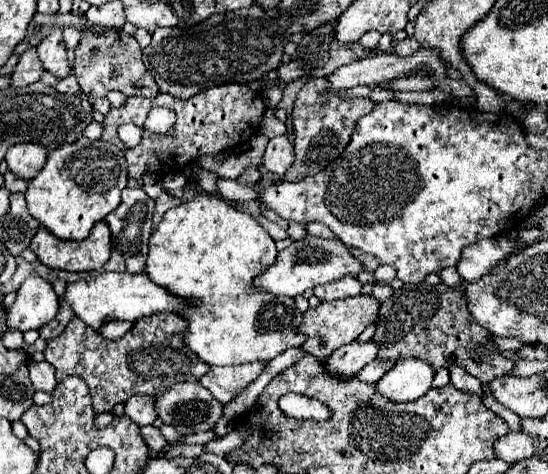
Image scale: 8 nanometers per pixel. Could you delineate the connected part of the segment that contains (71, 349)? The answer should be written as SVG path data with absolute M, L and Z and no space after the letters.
M155 313L137 319L129 333L111 341L87 327L79 317L73 317L61 335L47 341L43 353L57 369L57 381L67 375L83 377L93 397L93 411L111 413L115 403L125 403L135 393L157 397L175 383L199 381L211 369L187 349L185 331L187 319L175 313Z

